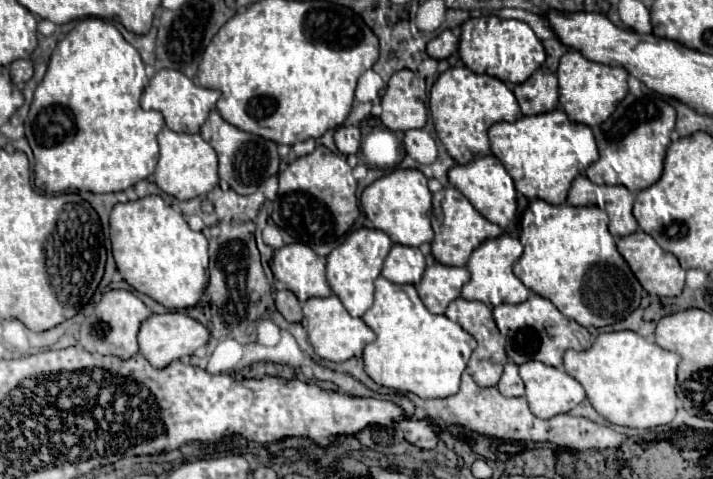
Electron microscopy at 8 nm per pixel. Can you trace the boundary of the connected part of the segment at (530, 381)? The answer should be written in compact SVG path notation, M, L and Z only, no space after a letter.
M525 362L519 366L519 374L525 382L529 408L539 418L565 414L585 400L585 390L573 376L543 362Z

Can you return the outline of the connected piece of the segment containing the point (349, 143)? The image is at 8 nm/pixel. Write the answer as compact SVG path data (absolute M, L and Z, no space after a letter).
M339 126L335 130L335 144L337 144L337 150L341 154L345 154L345 156L357 154L359 144L361 144L359 128L355 128L355 126Z

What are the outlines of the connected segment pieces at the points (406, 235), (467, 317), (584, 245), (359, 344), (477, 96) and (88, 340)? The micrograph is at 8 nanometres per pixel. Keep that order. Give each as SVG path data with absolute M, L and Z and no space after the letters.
M393 170L369 184L361 194L361 206L377 230L389 234L395 244L421 246L433 240L431 230L431 192L421 170Z
M455 298L447 310L445 316L455 320L457 324L461 324L463 330L467 330L475 340L477 340L477 348L471 354L471 360L467 364L467 368L471 370L473 380L479 386L495 386L503 374L503 366L507 362L507 354L505 354L505 338L501 338L501 332L497 330L497 324L493 322L491 316L491 308L485 306L483 302L469 302L465 298Z
M533 200L521 216L519 240L525 250L513 266L515 276L535 294L549 298L561 310L561 314L577 320L581 326L609 326L627 318L639 306L643 288L625 258L617 252L615 238L607 230L607 214L599 206L553 206L545 200Z
M335 294L327 298L309 298L303 304L303 314L307 318L309 342L319 358L331 362L345 362L353 356L359 358L363 354L363 348L375 340L375 332L361 318L353 318Z
M465 66L449 68L437 78L429 94L429 108L439 140L457 164L489 154L489 126L495 122L515 122L519 116L519 104L505 82L487 74L475 74Z
M109 290L93 306L93 310L81 318L79 344L91 354L131 358L133 354L139 352L137 330L139 330L141 322L145 318L149 318L149 314L151 314L149 308L131 290Z

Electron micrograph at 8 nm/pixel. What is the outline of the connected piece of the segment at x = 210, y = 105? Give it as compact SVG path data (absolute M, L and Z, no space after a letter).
M161 68L161 70L155 72L153 78L149 78L149 84L147 84L147 88L143 90L143 96L141 96L141 106L145 110L161 112L163 118L165 118L165 126L171 128L173 132L197 134L201 124L207 120L209 112L215 108L215 102L219 100L219 96L221 94L217 90L197 86L191 78L187 78L179 70Z

